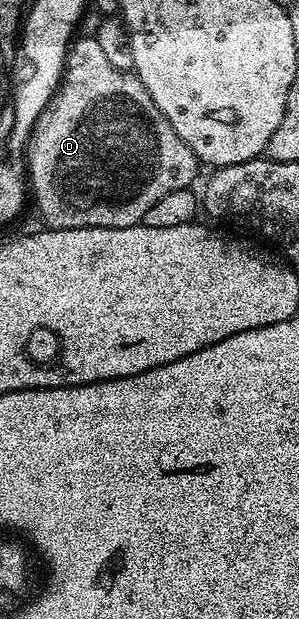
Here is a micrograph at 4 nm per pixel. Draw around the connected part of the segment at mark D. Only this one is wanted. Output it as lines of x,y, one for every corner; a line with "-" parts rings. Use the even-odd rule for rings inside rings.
94,37
88,39
77,38
69,46
68,58
64,60
64,73
60,77
60,86
52,95
46,109
38,117
34,125
32,135
28,139
26,148
26,175
30,180
30,195
36,198
36,207
44,214
44,219
52,229
86,229
87,227
101,227
102,229
118,229
119,227
135,227
146,217
146,209
154,205
160,198
166,197
166,193
182,191
193,186
196,179
196,167
198,160
196,154
188,148
186,141
174,133
170,121
154,105
150,93
142,85
140,78
135,73
119,71
110,65
109,59
102,54
102,48

